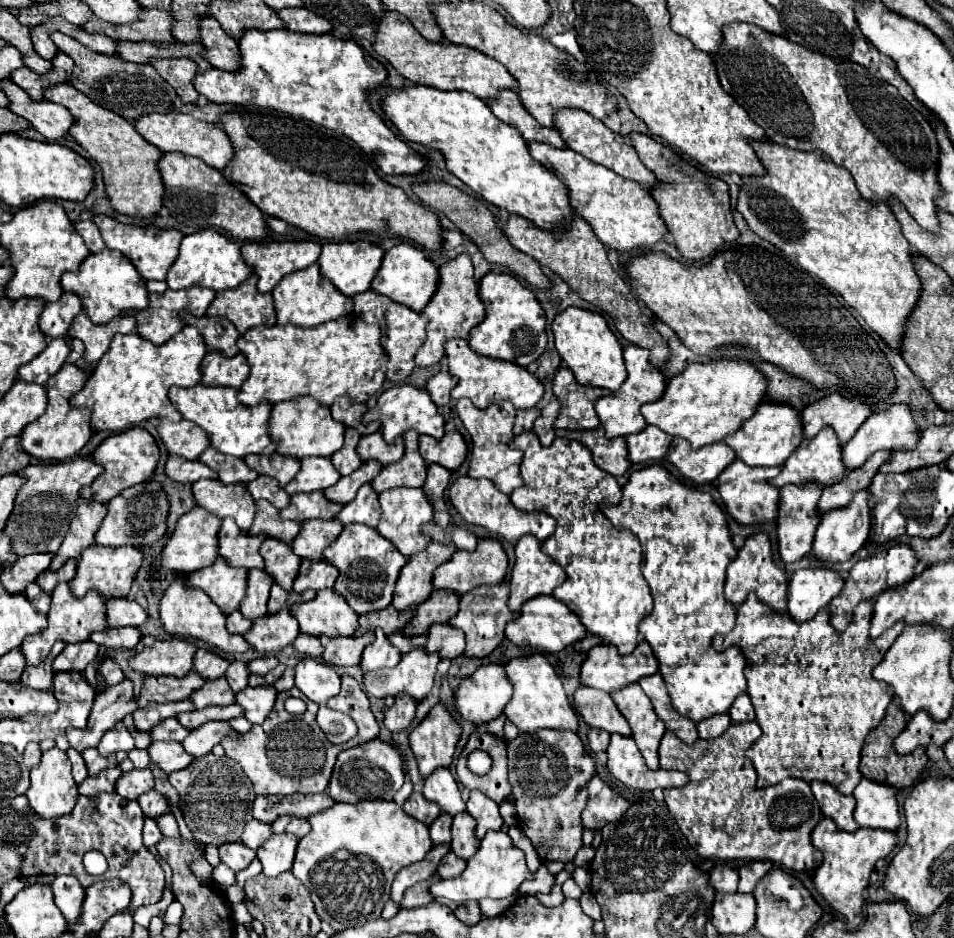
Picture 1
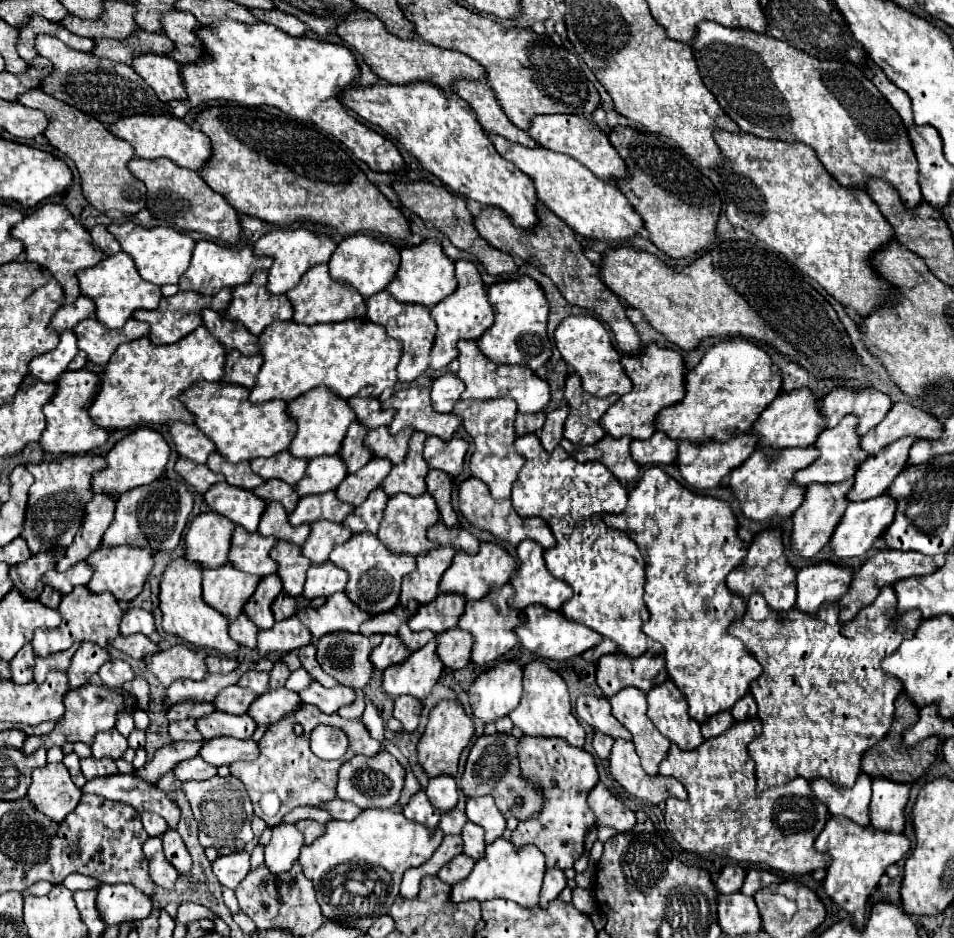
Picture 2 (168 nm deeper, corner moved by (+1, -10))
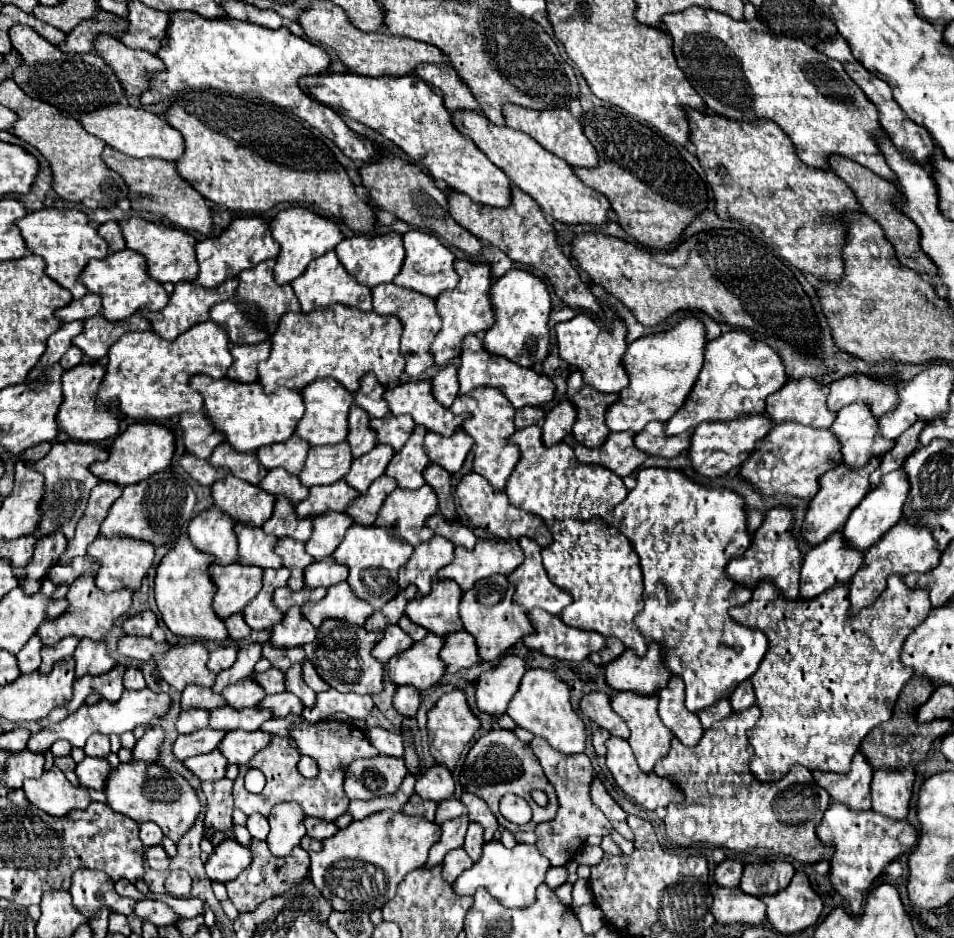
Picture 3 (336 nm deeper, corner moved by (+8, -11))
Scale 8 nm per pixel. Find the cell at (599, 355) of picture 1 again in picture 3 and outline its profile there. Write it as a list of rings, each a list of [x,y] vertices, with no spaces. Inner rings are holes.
[[[577,314],[575,318],[561,322],[555,326],[557,332],[557,344],[559,344],[559,356],[573,368],[579,368],[583,372],[583,380],[587,380],[589,386],[593,386],[599,392],[605,394],[617,394],[629,384],[629,376],[623,368],[623,354],[627,350],[625,332],[627,326],[621,320],[613,322],[611,330],[601,330],[591,316]]]

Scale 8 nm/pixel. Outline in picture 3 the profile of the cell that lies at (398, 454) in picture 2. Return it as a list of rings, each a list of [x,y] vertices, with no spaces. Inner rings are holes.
[[[387,414],[383,418],[371,418],[371,428],[377,430],[377,438],[381,444],[391,444],[395,452],[403,448],[403,444],[409,440],[415,422],[411,416],[393,416]]]

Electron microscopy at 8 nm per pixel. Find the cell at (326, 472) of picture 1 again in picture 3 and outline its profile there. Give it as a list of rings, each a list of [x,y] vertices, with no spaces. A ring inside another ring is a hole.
[[[347,440],[343,444],[309,448],[309,454],[299,478],[307,488],[317,484],[333,484],[333,482],[339,482],[349,472],[351,462],[353,462],[353,456]]]

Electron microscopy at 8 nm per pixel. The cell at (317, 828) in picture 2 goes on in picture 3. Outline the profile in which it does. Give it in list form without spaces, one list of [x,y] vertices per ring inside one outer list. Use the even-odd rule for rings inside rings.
[[[307,818],[305,828],[307,828],[307,836],[319,838],[319,840],[325,840],[339,830],[335,826],[335,822],[327,822],[327,820],[321,820],[321,818]]]

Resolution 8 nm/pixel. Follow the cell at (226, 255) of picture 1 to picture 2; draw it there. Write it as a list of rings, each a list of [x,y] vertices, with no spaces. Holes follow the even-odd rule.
[[[198,241],[190,259],[190,267],[186,269],[186,273],[180,277],[180,291],[194,291],[200,295],[216,295],[220,289],[224,287],[238,287],[238,285],[246,285],[250,283],[252,275],[256,271],[268,271],[270,269],[270,259],[262,257],[256,259],[252,255],[252,247],[250,245],[236,245],[236,247],[224,247],[224,245],[216,245],[212,241]]]

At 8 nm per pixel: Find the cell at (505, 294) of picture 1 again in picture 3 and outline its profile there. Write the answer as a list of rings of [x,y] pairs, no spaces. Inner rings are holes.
[[[509,270],[499,280],[493,282],[491,288],[493,308],[495,308],[495,324],[485,332],[485,348],[491,354],[503,356],[519,366],[533,366],[535,362],[543,362],[549,356],[549,292],[541,278],[533,276],[527,270]]]

